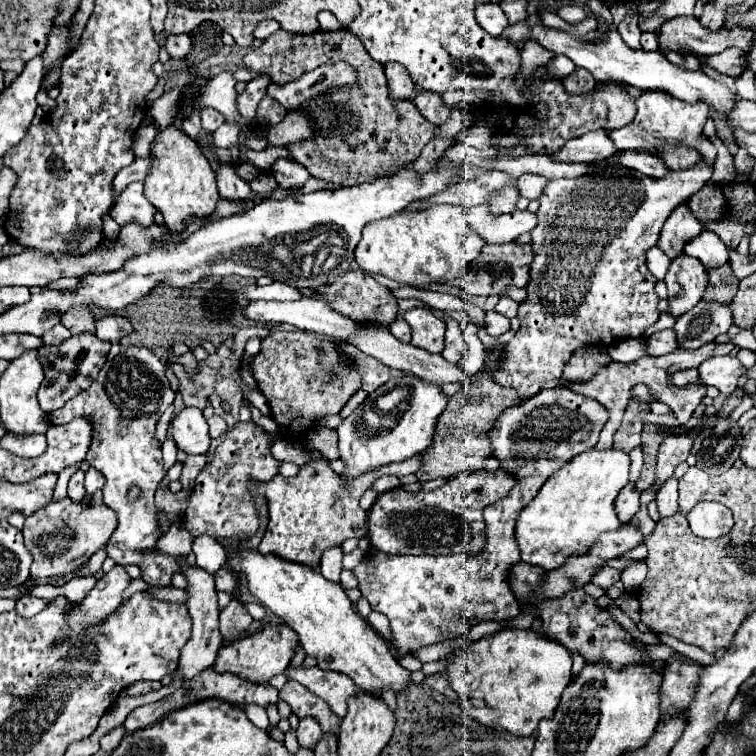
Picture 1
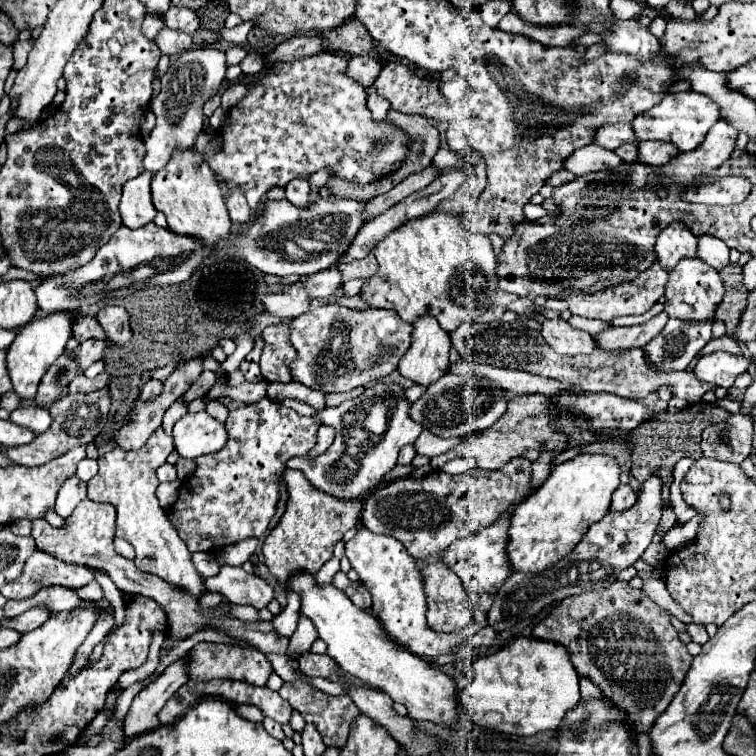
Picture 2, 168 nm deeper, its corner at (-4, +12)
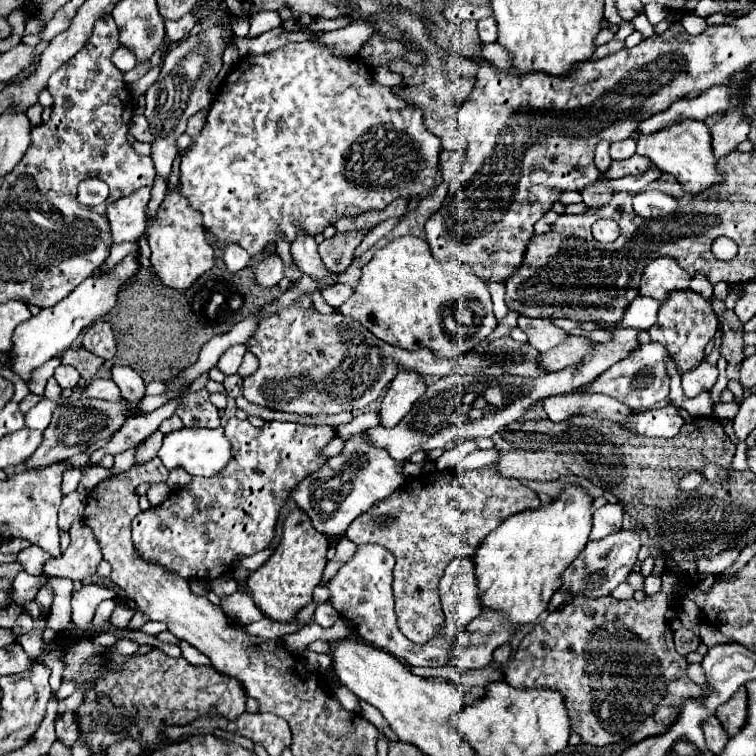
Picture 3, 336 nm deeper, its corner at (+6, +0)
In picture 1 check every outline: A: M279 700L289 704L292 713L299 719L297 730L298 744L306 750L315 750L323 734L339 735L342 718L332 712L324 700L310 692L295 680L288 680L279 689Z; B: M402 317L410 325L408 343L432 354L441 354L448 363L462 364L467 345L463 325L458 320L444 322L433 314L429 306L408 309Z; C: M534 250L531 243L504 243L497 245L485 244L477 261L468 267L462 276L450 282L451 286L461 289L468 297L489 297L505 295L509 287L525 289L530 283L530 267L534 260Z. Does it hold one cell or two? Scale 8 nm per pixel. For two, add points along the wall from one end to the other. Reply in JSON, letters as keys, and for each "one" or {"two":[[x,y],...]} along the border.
{"A":{"two":[[299,720],[311,717],[319,725],[323,733]]},"B":{"two":[[445,322],[444,345],[441,353]]},"C":"one"}

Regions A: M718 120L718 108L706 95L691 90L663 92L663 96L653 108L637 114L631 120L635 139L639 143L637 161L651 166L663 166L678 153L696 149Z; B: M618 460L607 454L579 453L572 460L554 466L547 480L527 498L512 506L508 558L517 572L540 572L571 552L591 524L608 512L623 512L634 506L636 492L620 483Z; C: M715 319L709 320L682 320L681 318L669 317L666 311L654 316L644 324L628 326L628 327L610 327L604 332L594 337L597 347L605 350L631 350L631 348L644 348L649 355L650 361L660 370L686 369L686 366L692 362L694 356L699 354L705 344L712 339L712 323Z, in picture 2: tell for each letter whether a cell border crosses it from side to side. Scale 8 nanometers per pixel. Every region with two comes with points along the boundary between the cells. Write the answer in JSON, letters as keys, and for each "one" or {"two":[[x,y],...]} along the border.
{"A":{"two":[[639,143],[645,140],[670,141],[679,152]]},"B":{"two":[[620,483],[612,492],[609,507],[611,510]]},"C":{"two":[[669,317],[661,330],[644,348]]}}

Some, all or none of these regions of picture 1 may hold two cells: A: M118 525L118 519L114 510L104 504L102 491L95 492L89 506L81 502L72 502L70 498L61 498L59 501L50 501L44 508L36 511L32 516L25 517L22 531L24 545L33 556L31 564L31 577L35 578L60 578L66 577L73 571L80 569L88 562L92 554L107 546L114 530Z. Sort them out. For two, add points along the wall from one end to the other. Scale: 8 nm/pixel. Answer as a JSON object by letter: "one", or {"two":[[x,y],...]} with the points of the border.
{"A":"one"}

